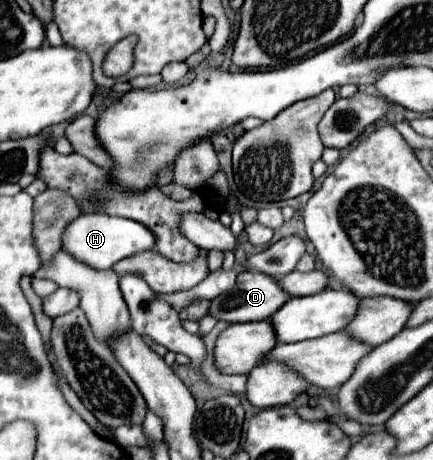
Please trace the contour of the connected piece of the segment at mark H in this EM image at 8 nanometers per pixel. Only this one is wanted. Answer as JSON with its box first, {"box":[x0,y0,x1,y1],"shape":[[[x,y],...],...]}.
{"box":[61,213,155,269],"shape":[[[81,213],[61,233],[61,249],[93,269],[111,269],[113,263],[153,247],[155,247],[155,237],[145,225],[133,219],[99,215],[99,213]]]}

